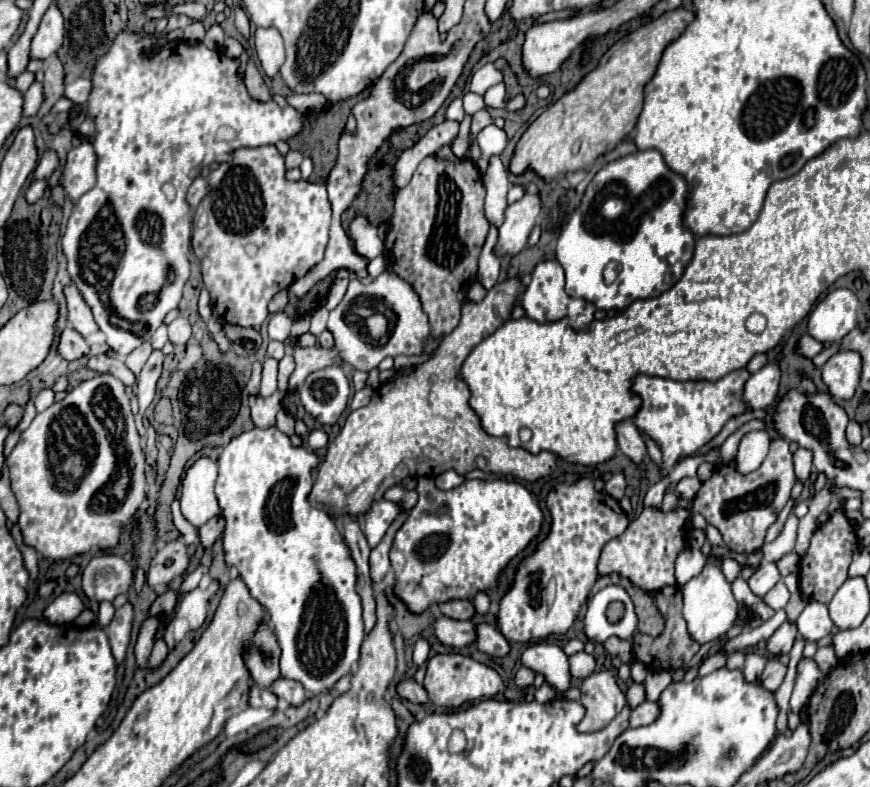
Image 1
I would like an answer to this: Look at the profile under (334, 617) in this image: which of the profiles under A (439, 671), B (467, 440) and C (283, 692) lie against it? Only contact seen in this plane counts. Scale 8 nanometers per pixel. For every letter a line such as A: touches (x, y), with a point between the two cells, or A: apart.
A: apart
B: touches (312, 500)
C: touches (296, 681)

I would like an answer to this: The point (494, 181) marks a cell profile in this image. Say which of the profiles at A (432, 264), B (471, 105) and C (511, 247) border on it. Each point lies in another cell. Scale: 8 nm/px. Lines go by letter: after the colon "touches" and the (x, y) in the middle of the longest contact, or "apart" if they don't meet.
A: touches (484, 199)
B: apart
C: touches (504, 216)

